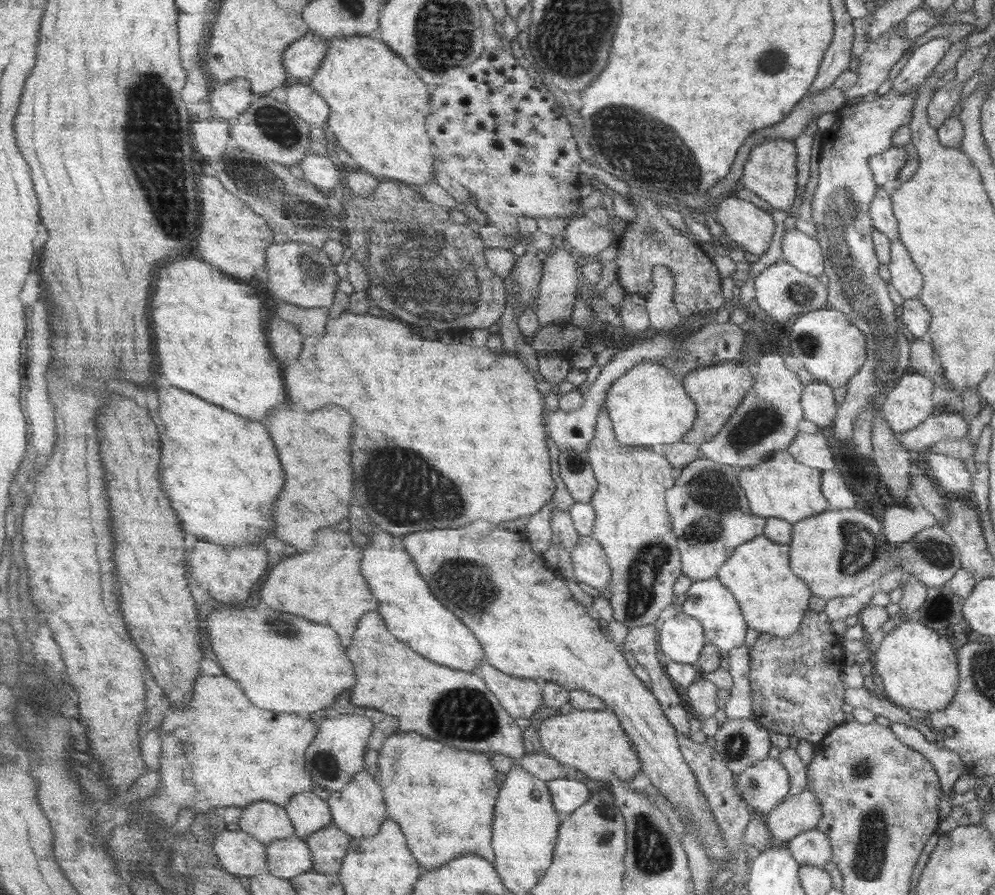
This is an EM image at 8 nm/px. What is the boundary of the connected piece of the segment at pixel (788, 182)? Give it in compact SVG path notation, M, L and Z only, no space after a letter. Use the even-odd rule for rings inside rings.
M768 140L752 148L743 168L741 184L765 200L773 209L790 211L796 200L797 151L792 141Z

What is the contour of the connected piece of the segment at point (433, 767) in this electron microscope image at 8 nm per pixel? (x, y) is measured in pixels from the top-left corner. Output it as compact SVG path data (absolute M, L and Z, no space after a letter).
M400 731L386 741L378 766L391 818L406 830L422 868L438 870L467 854L497 861L493 838L502 786L486 754L462 750L418 732Z

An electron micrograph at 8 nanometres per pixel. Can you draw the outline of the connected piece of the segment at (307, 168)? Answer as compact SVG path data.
M311 152L301 164L306 180L319 186L325 193L339 192L340 169L336 158L326 158L318 153Z

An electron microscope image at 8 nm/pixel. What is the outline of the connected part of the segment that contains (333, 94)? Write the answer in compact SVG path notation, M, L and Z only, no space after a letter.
M369 36L330 39L329 54L322 68L312 78L311 86L324 96L331 107L328 127L335 133L340 146L346 150L366 172L381 180L400 181L421 186L437 181L437 151L428 128L432 115L431 88L393 47L382 39Z

